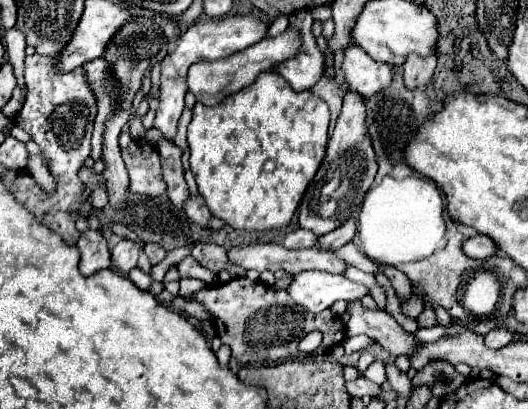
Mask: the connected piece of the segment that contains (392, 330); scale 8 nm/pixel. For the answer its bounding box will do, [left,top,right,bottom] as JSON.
[346,299,418,357]

